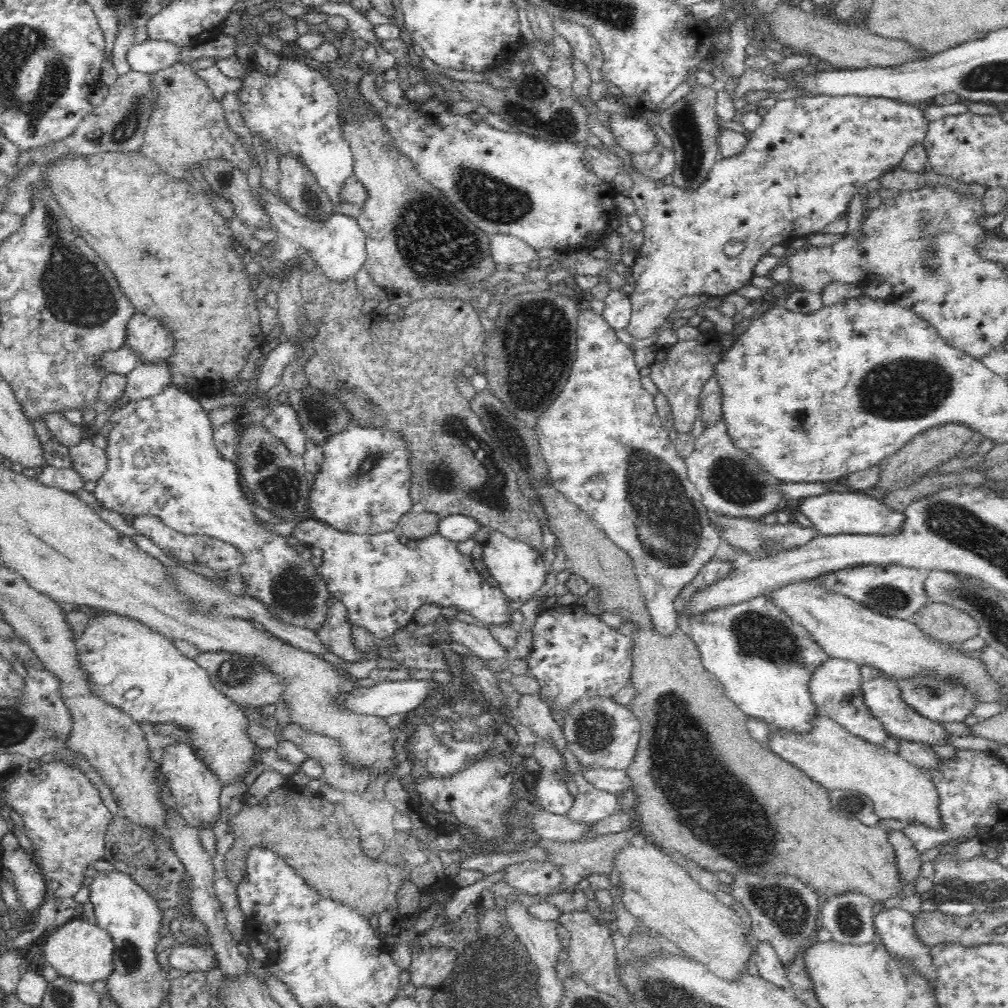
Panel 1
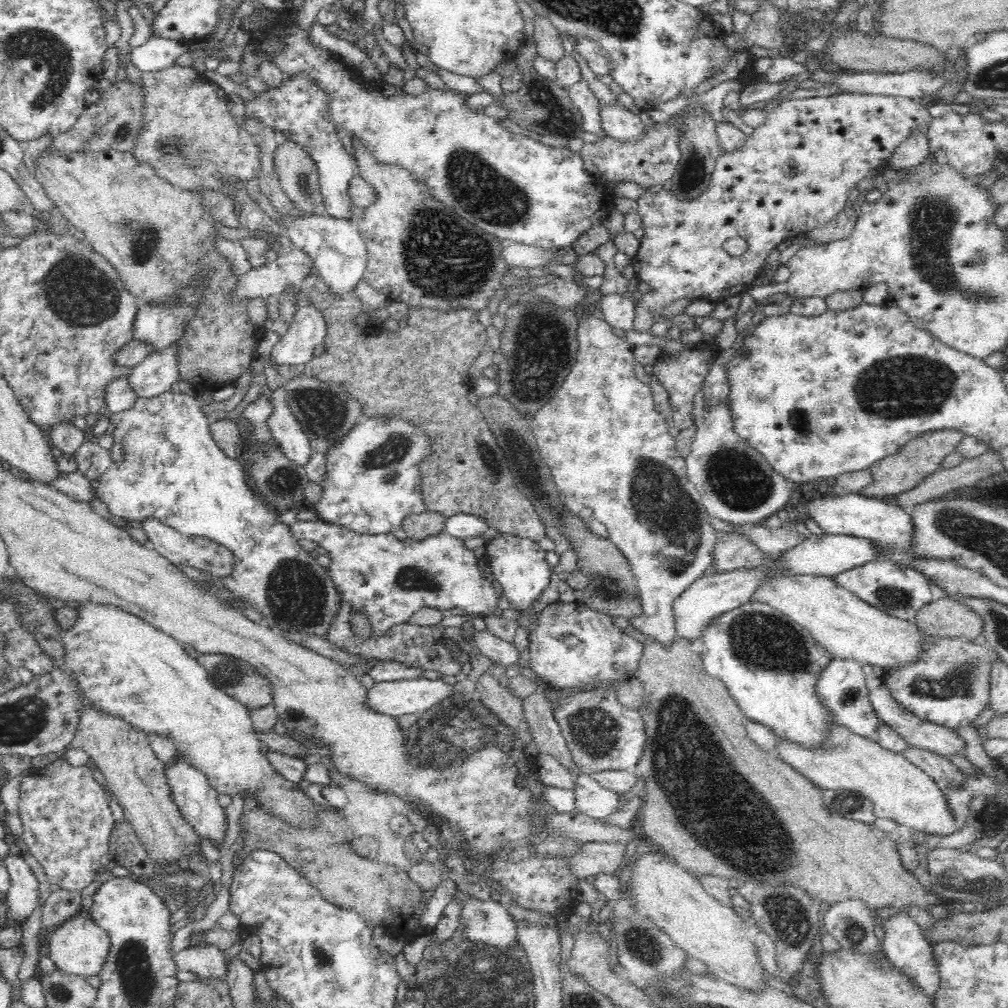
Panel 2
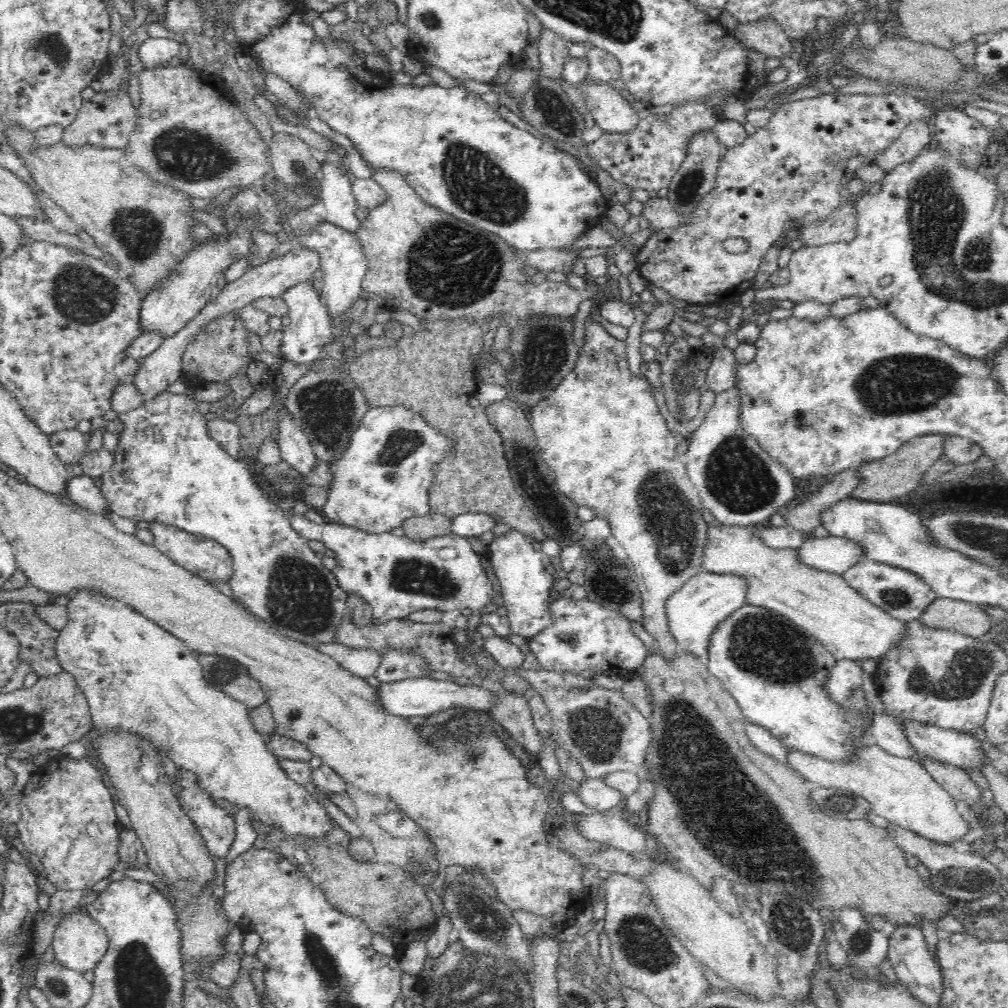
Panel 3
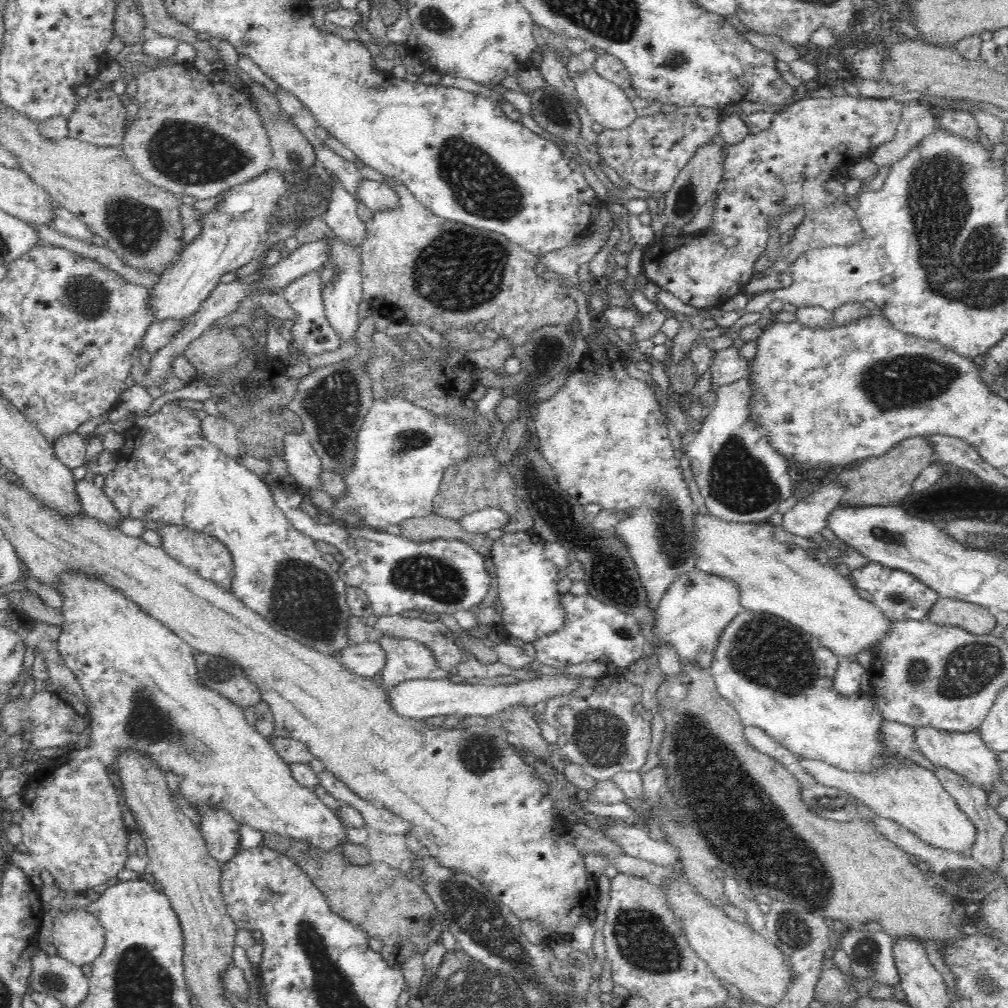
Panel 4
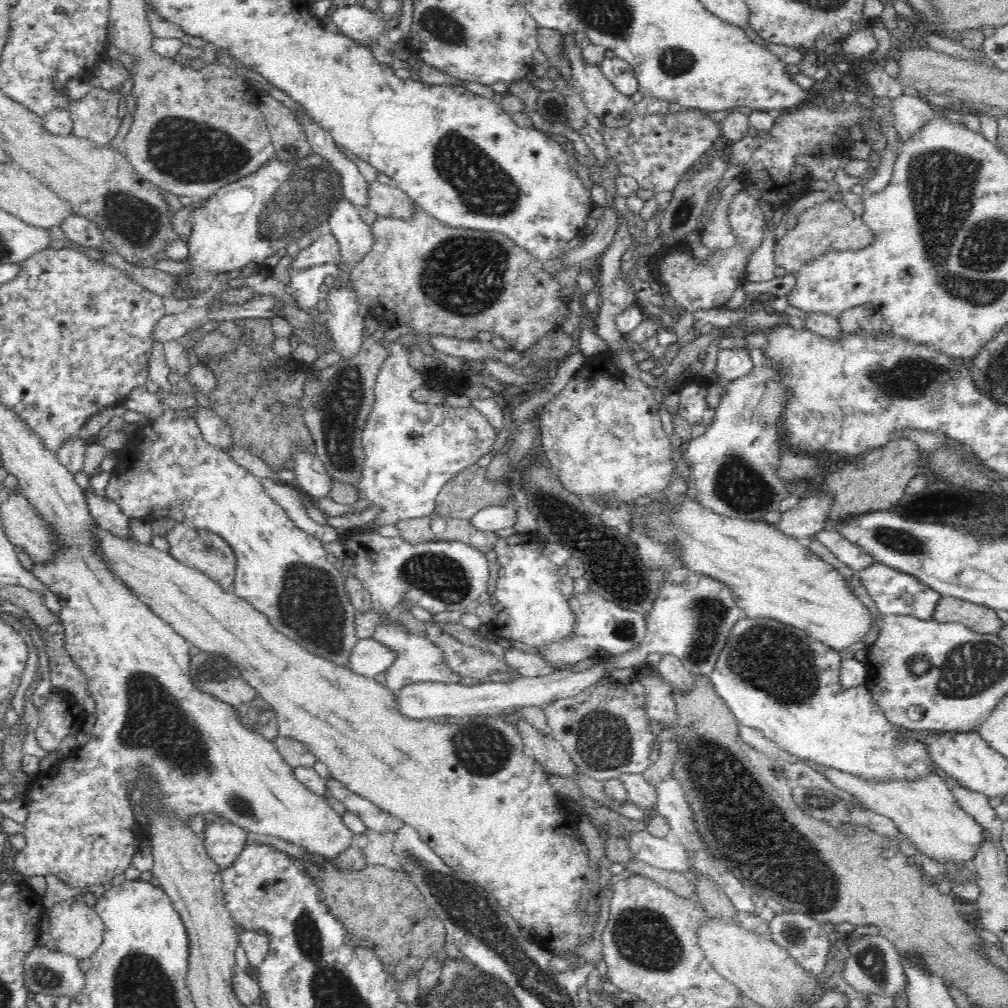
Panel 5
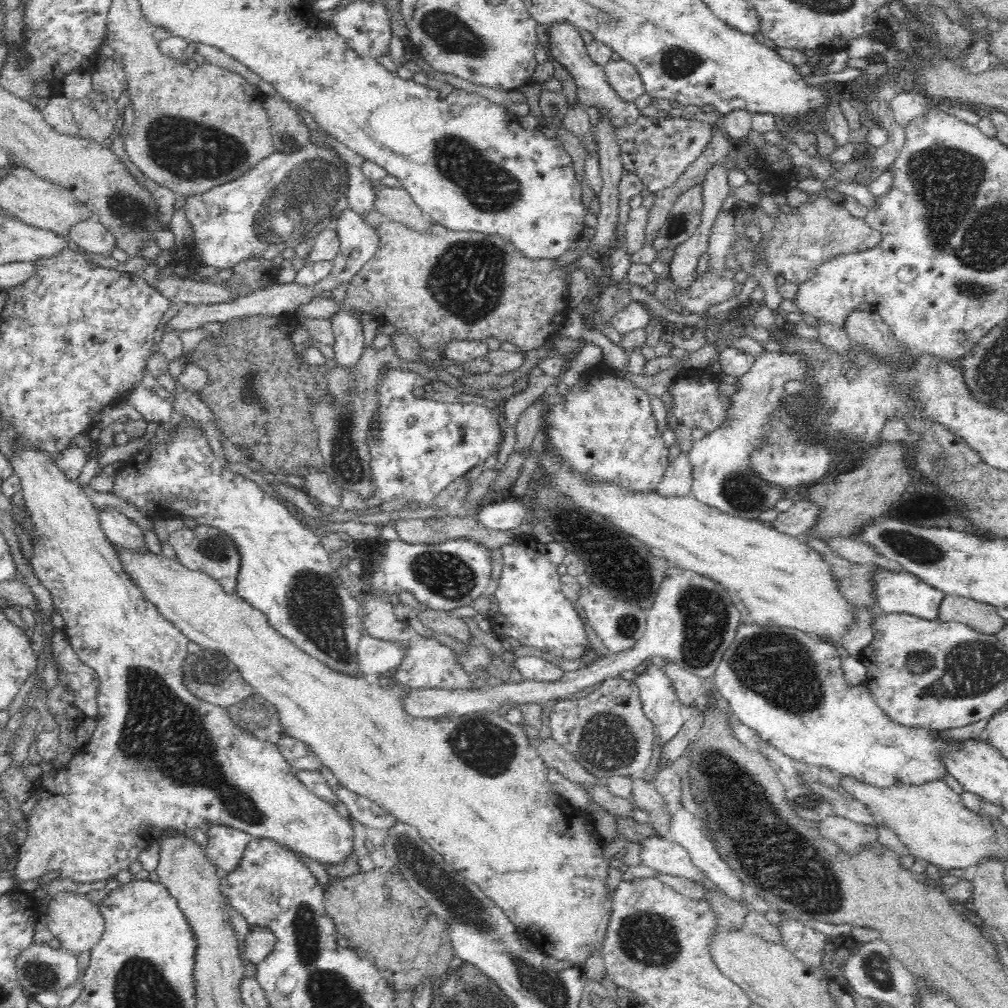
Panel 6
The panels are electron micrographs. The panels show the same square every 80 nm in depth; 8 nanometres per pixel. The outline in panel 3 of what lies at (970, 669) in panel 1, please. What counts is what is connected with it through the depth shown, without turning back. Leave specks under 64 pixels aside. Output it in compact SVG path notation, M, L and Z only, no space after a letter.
M756 525L707 526L707 539L702 551L702 569L714 574L733 574L746 581L745 604L757 606L789 618L794 624L814 635L836 660L862 660L879 658L901 637L904 622L896 620L880 607L863 597L847 584L841 573L826 571L802 561L797 548L774 548L760 537L761 528Z

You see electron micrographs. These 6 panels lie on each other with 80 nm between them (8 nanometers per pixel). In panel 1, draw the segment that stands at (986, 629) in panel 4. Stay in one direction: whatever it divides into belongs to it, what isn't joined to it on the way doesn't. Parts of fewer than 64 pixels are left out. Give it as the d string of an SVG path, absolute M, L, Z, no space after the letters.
M944 601L928 602L909 620L940 642L964 642L980 634L978 621Z

